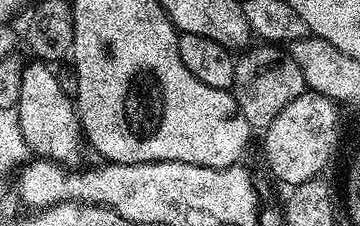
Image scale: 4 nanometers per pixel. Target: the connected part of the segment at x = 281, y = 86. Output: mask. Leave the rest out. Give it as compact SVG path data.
M260 43L257 49L248 47L236 57L236 66L234 67L234 83L230 90L235 97L242 115L246 115L246 123L252 126L253 130L263 131L267 129L274 119L278 119L279 113L298 95L306 91L302 67L294 63L291 52L284 53L279 44Z

